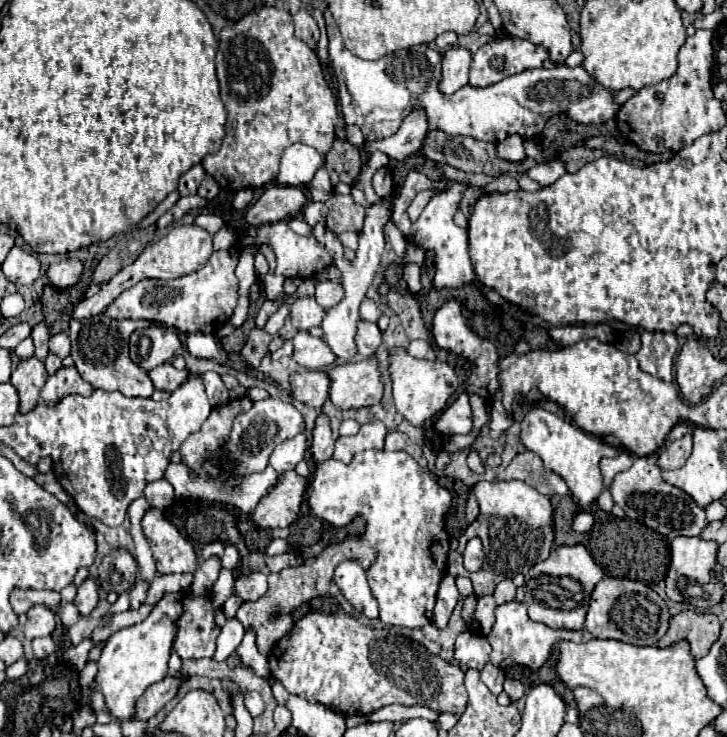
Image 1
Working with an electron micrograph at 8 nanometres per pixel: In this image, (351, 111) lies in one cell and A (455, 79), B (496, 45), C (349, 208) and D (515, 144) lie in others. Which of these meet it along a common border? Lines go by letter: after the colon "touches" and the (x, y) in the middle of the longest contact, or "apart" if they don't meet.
A: touches (441, 80)
B: touches (504, 77)
C: apart
D: touches (510, 135)

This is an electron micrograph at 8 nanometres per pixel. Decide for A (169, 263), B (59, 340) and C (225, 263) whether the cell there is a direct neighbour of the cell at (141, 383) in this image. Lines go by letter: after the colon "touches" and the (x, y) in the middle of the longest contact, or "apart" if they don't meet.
A: touches (86, 318)
B: touches (70, 343)
C: touches (121, 319)

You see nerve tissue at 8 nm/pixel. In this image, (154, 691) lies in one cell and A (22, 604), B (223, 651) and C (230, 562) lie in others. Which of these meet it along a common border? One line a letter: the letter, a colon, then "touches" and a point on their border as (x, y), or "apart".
A: apart
B: apart
C: apart

